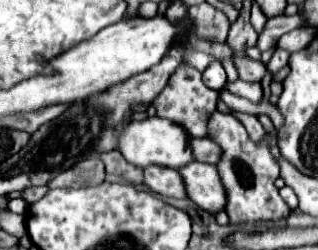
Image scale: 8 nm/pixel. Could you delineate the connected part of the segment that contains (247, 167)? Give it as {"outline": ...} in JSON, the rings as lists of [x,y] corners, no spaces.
{"outline":[[[214,112],[210,116],[210,138],[222,146],[224,154],[218,162],[220,178],[228,192],[226,214],[230,216],[230,224],[244,222],[278,222],[290,214],[288,204],[280,198],[274,180],[280,176],[276,160],[270,156],[268,144],[264,138],[260,144],[254,144],[248,138],[246,128],[232,116],[224,112]]]}

